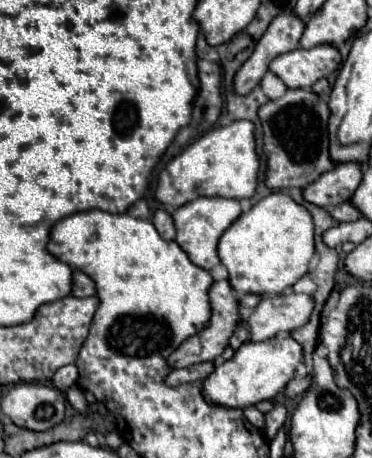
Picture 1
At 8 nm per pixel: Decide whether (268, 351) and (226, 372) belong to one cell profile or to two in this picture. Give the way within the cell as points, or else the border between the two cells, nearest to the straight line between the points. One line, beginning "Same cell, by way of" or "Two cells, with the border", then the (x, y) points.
Same cell, by way of (251, 368)

